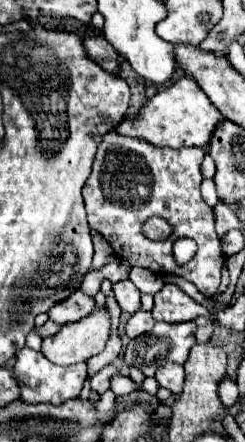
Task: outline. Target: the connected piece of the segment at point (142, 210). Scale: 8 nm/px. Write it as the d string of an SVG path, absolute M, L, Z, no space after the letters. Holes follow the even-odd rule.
M111 131L103 137L97 149L93 173L83 187L83 197L91 231L99 233L113 247L119 259L125 259L135 267L145 267L157 275L179 275L191 281L205 297L213 297L221 283L225 255L215 233L213 209L205 205L199 191L203 181L203 157L205 151L201 147L157 149L141 139L123 137ZM149 217L167 219L175 229L173 235L165 241L149 241L141 227ZM179 237L189 237L197 243L197 255L185 265L177 265L173 257L173 243Z

